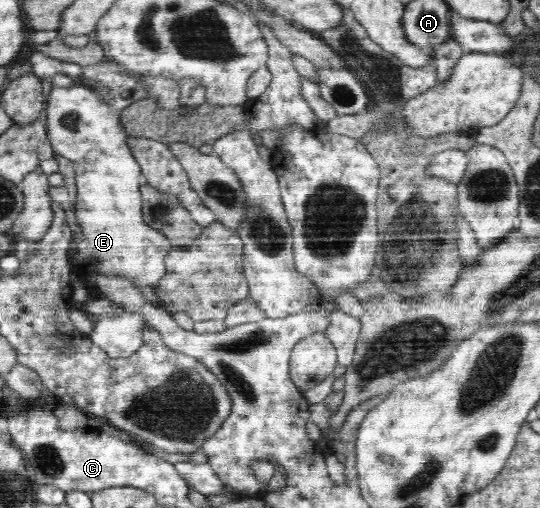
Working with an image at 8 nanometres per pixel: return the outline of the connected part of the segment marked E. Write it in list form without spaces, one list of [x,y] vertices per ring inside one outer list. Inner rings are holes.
[[[72,86],[71,88],[53,88],[51,94],[49,94],[49,98],[47,98],[47,136],[49,137],[49,141],[51,141],[51,147],[53,147],[54,154],[59,154],[71,160],[74,163],[75,171],[76,171],[76,187],[77,187],[77,194],[76,194],[76,202],[75,202],[75,218],[77,224],[81,228],[83,228],[83,238],[79,238],[78,236],[73,236],[73,242],[69,244],[69,262],[70,266],[73,271],[76,271],[79,276],[78,278],[88,284],[91,288],[89,290],[89,296],[93,296],[94,290],[96,287],[92,285],[92,278],[90,278],[91,273],[97,272],[99,274],[103,273],[105,275],[119,275],[119,277],[123,277],[125,279],[129,279],[141,293],[143,293],[143,297],[145,299],[149,299],[155,307],[161,307],[162,304],[156,295],[155,288],[158,285],[158,280],[161,280],[161,277],[166,273],[166,266],[165,266],[165,256],[167,253],[172,250],[172,240],[165,234],[160,233],[157,228],[151,227],[151,225],[145,223],[145,218],[143,216],[142,210],[142,194],[140,191],[141,183],[143,182],[143,176],[141,176],[141,167],[139,167],[139,162],[135,160],[133,157],[133,153],[131,149],[129,149],[128,144],[128,134],[126,134],[124,130],[124,125],[121,124],[120,120],[120,111],[117,111],[115,108],[111,107],[108,102],[99,96],[99,94],[93,90],[91,87],[86,86]]]

